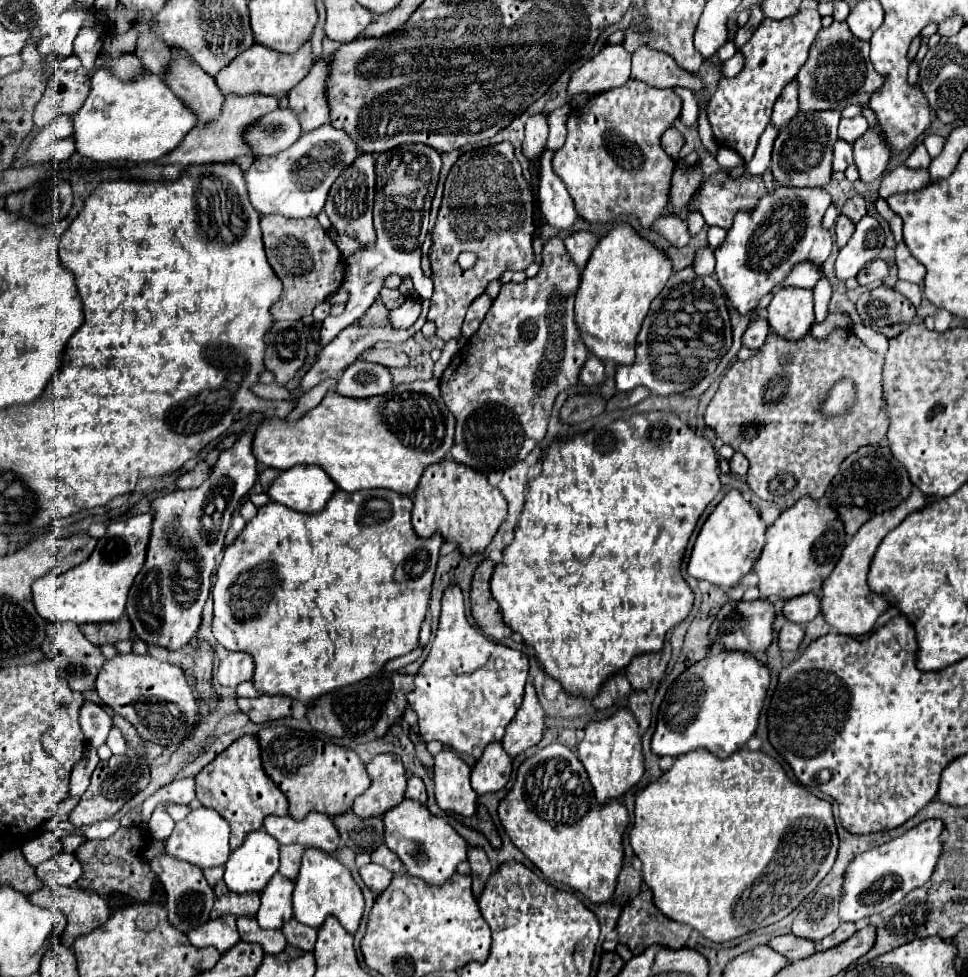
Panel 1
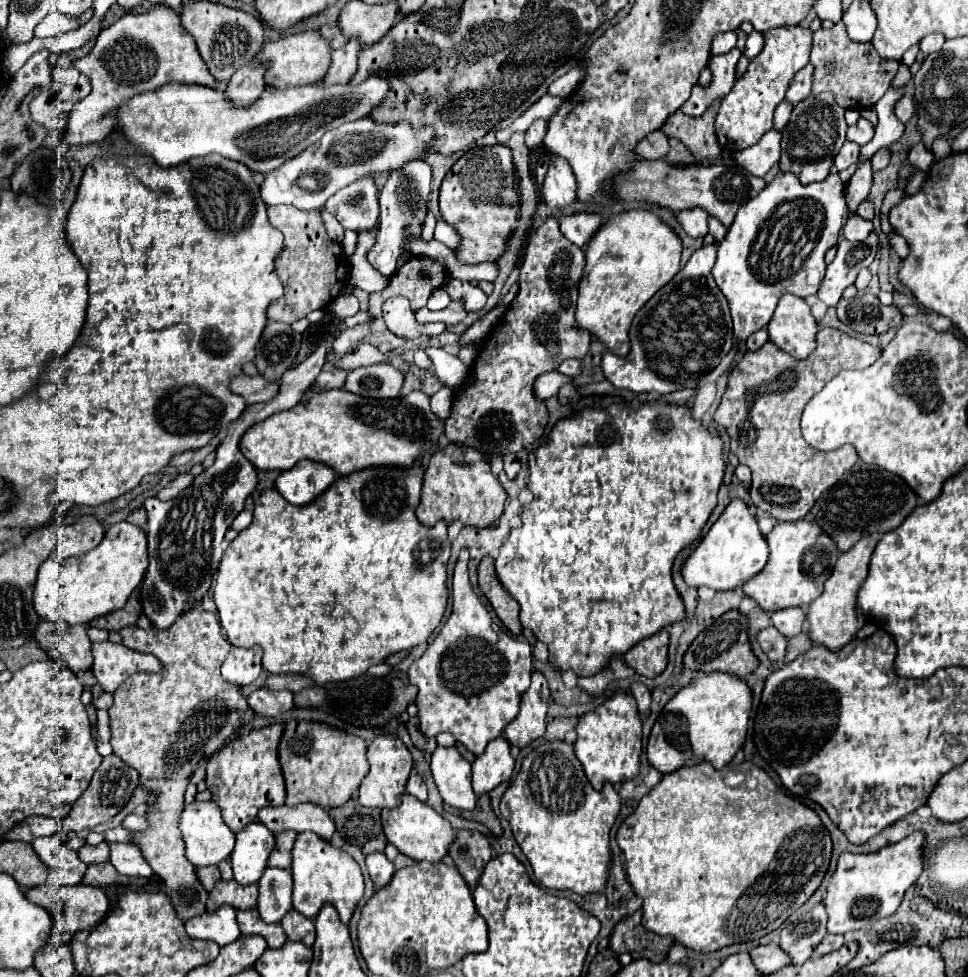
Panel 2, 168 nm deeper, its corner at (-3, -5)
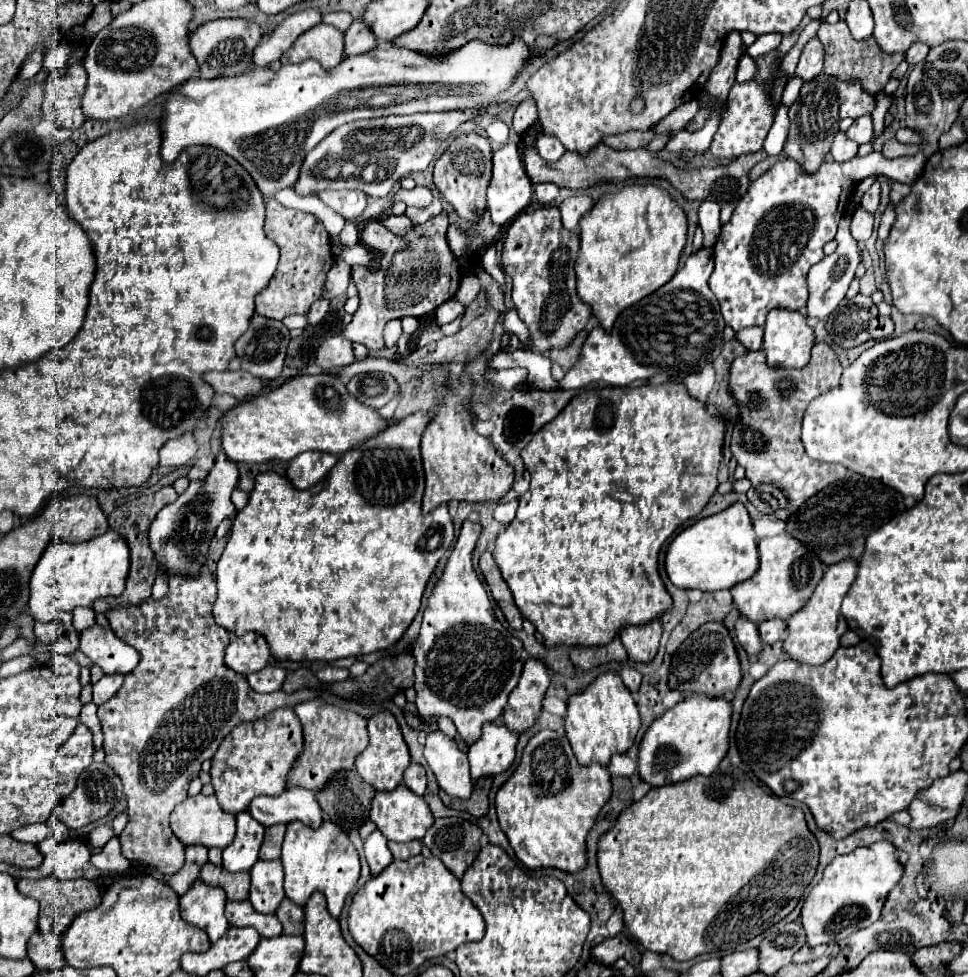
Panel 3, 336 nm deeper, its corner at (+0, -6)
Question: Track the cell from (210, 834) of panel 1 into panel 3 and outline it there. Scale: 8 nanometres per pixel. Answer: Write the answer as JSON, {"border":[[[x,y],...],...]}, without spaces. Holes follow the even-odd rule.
{"border":[[[198,793],[194,797],[186,797],[180,805],[176,805],[170,821],[172,821],[174,835],[184,845],[206,845],[206,847],[222,847],[224,849],[226,845],[232,843],[234,833],[236,833],[236,817],[218,805],[216,795]]]}

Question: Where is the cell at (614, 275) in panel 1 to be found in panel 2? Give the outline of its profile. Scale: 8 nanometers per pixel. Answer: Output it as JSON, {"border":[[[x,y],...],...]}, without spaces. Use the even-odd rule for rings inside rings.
{"border":[[[629,210],[609,218],[609,222],[601,226],[587,244],[585,260],[575,314],[577,326],[597,336],[609,352],[627,356],[629,328],[635,312],[681,268],[681,240],[653,212]]]}

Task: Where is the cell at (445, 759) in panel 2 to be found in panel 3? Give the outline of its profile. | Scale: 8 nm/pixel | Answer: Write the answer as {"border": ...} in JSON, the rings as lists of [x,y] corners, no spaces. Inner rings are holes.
{"border":[[[440,729],[426,735],[424,757],[434,771],[438,785],[452,797],[468,799],[472,793],[470,765],[466,753],[462,753],[454,739],[446,737]]]}

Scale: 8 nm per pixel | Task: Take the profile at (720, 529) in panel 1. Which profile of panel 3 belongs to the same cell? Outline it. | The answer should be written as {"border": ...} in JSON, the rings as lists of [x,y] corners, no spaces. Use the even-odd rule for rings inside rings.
{"border":[[[742,503],[704,517],[680,531],[666,549],[666,575],[680,589],[718,591],[750,579],[758,571],[758,541],[752,519]]]}

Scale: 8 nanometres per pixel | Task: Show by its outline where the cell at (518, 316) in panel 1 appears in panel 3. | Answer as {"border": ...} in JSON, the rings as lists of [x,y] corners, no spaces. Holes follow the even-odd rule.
{"border":[[[556,205],[540,207],[532,213],[524,211],[518,215],[518,219],[508,227],[506,231],[506,243],[502,251],[502,263],[506,273],[512,277],[514,289],[512,289],[512,301],[516,305],[518,317],[528,325],[532,333],[532,351],[550,351],[566,347],[578,331],[584,329],[586,321],[590,319],[592,311],[586,303],[580,301],[576,293],[576,275],[574,275],[574,261],[578,255],[578,233],[568,231],[560,221],[560,211]]]}

